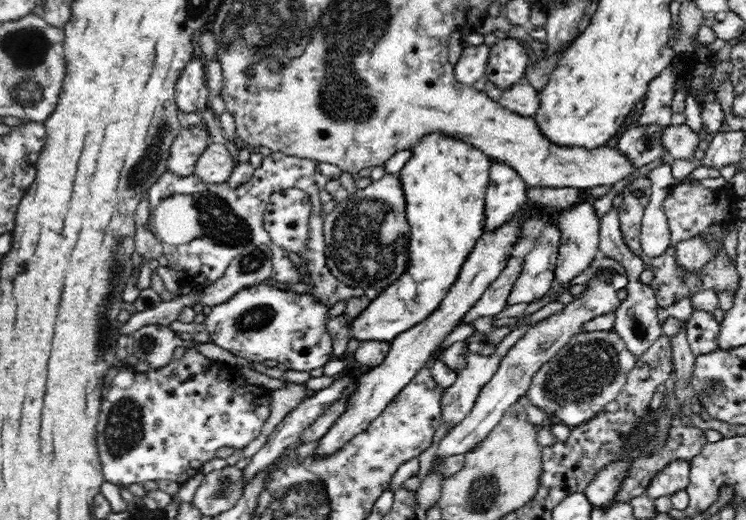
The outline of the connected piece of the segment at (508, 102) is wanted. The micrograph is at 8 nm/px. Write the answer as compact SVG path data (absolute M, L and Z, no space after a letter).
M526 81L513 84L501 92L498 102L519 115L533 117L540 106L539 92Z

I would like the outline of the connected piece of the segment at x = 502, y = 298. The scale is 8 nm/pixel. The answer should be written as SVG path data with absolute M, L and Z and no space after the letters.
M510 258L507 266L502 270L500 276L496 278L484 294L464 313L462 324L473 324L482 316L498 315L507 306L506 298L512 290L512 286L521 275L525 258Z

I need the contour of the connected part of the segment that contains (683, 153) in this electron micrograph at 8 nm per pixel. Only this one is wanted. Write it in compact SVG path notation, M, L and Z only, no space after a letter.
M670 125L662 132L662 145L666 151L678 159L692 160L694 150L704 142L702 134L698 134L688 127L682 125Z

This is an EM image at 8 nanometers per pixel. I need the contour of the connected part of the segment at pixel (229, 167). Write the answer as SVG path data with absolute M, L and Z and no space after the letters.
M212 142L196 161L193 174L196 174L202 183L223 184L230 178L235 163L233 149L226 144Z

